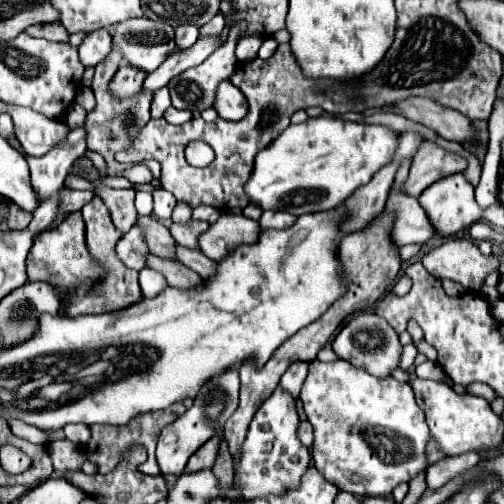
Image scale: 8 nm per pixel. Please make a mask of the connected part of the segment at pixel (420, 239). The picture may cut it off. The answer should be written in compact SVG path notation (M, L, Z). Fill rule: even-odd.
M405 159L395 175L395 185L389 193L385 211L387 213L395 213L395 221L391 225L391 241L395 247L403 247L409 243L427 243L433 237L433 229L431 229L431 221L427 221L427 215L423 213L419 201L415 197L407 197L399 191L399 187L403 185L403 181L407 179L407 171L409 171L409 161Z

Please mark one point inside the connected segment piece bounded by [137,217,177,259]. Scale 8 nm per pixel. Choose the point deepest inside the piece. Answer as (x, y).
(161, 243)

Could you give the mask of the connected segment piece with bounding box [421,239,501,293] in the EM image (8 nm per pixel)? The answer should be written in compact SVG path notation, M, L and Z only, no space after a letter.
M449 239L443 245L429 251L421 263L437 279L451 279L463 285L467 293L477 293L485 283L485 277L499 271L497 255L483 255L473 241Z

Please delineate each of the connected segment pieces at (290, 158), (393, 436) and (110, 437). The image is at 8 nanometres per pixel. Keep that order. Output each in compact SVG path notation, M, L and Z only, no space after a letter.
M315 117L299 125L289 125L267 149L255 157L253 173L245 185L253 203L259 203L263 211L277 209L293 215L321 213L339 207L357 187L371 181L371 177L391 163L399 145L399 133L385 125L367 125L355 121L343 121L335 117Z
M343 359L335 363L313 361L301 389L301 401L315 427L313 463L341 491L383 497L429 467L425 447L431 435L409 383L399 383L393 377L371 377Z
M175 403L175 405L169 405L167 409L161 409L161 411L155 411L155 413L143 413L139 417L133 417L127 425L93 425L91 427L91 439L83 447L83 451L85 451L87 459L97 465L97 471L101 475L105 475L105 473L109 473L115 469L115 465L119 463L119 457L121 457L123 449L139 443L139 445L145 445L147 447L147 453L149 453L149 459L143 465L139 465L139 471L145 473L145 475L161 475L159 465L157 465L157 459L155 459L157 437L159 437L161 429L165 425L169 425L171 421L175 421L183 413L185 413L185 405L183 403Z

